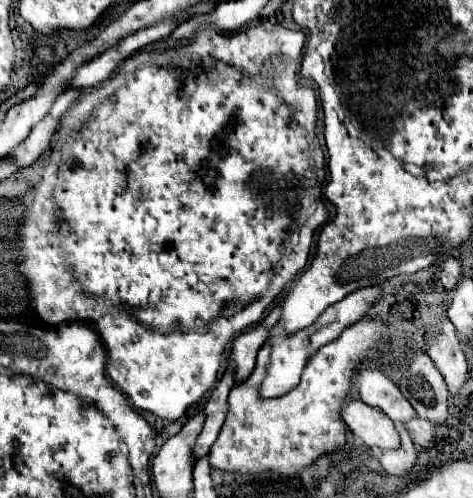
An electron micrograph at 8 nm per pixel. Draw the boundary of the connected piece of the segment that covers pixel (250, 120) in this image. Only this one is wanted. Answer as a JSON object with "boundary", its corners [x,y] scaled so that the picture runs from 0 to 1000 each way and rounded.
{"boundary":[[[548,44],[510,64],[459,64],[450,56],[421,56],[412,76],[402,82],[406,102],[387,100],[387,96],[290,102],[252,129],[245,141],[249,147],[239,149],[237,159],[226,159],[220,175],[178,181],[156,207],[163,211],[152,211],[140,223],[148,227],[131,233],[125,251],[131,259],[125,259],[121,269],[135,273],[127,277],[127,287],[133,281],[133,293],[125,287],[125,297],[110,299],[112,307],[99,319],[91,357],[70,398],[74,430],[40,450],[40,474],[36,474],[40,546],[53,554],[61,570],[70,610],[87,643],[95,643],[99,651],[129,651],[129,647],[188,651],[190,647],[190,657],[205,663],[218,695],[230,703],[230,735],[226,735],[230,763],[268,795],[268,803],[285,819],[323,827],[345,843],[362,843],[362,847],[378,843],[395,827],[395,819],[412,811],[455,771],[467,739],[467,707],[476,707],[480,691],[505,667],[548,647],[562,618],[596,588],[609,566],[630,544],[643,540],[666,462],[696,442],[691,414],[681,404],[685,392],[674,380],[679,369],[670,365],[670,349],[666,349],[666,343],[672,347],[687,343],[685,311],[666,263],[670,197],[653,173],[632,169],[632,124],[636,124],[641,88],[645,88],[645,68],[636,60],[611,60],[611,56],[598,56],[594,48]]]}

